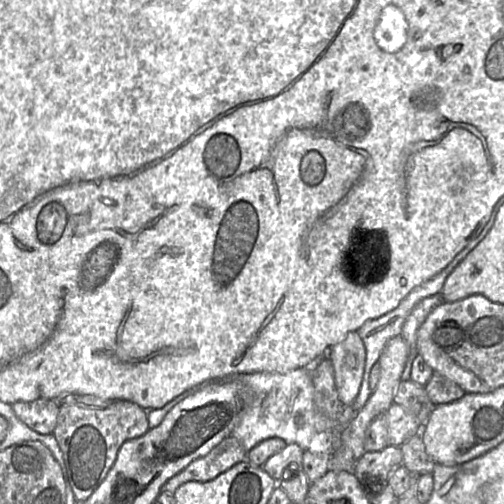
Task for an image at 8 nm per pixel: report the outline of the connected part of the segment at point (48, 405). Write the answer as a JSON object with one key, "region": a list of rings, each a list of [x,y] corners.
{"region":[[[39,399],[32,402],[15,402],[11,406],[17,418],[32,430],[42,435],[53,433],[60,410],[58,401]]]}

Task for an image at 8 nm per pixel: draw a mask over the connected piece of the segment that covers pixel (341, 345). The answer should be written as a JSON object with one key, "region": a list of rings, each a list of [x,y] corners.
{"region":[[[357,331],[349,332],[344,339],[326,353],[334,370],[338,398],[347,408],[352,407],[359,393],[366,350]]]}

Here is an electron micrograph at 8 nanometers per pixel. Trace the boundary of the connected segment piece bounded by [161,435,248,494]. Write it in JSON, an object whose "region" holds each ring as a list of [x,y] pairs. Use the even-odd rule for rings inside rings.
{"region":[[[232,435],[226,437],[208,454],[191,462],[177,475],[170,478],[161,492],[173,494],[178,487],[190,482],[207,482],[215,479],[235,464],[247,460],[248,451]]]}

